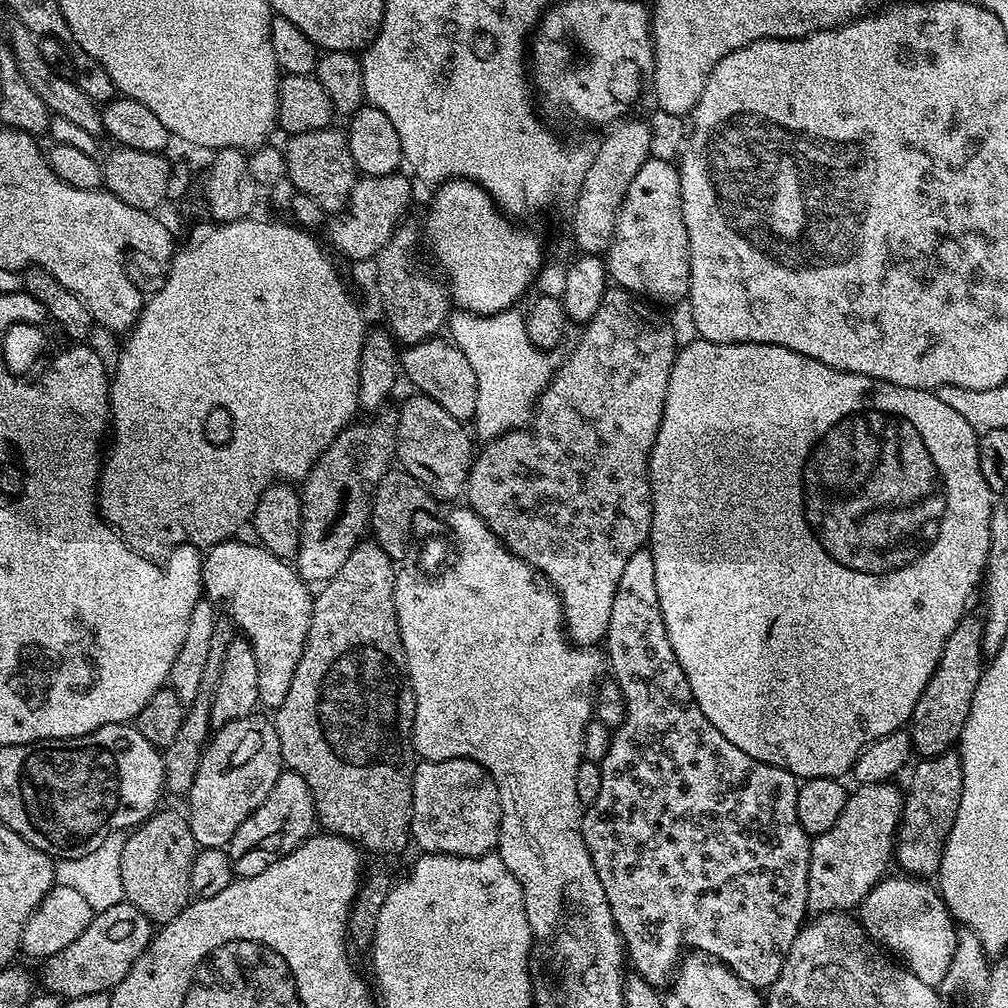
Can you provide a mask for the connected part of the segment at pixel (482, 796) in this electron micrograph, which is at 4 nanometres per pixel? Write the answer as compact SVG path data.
M443 760L442 762L427 761L426 766L417 767L412 775L412 831L410 833L414 844L420 847L421 853L441 852L451 856L486 856L499 845L500 842L500 799L498 786L490 778L490 774L478 762L473 760Z

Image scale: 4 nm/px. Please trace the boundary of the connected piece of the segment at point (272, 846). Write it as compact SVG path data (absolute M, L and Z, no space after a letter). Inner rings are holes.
M281 771L278 782L274 782L274 790L266 794L266 802L262 802L262 806L234 830L234 838L230 838L226 846L233 873L240 878L262 874L266 866L274 866L278 858L290 854L290 850L313 835L317 824L316 803L312 801L310 786L306 786L297 772Z

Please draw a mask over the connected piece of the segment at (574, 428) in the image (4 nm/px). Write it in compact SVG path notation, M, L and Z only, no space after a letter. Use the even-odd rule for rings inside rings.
M609 286L604 292L602 306L598 306L598 314L594 314L594 318L589 320L586 327L581 331L585 332L581 334L580 341L576 344L576 349L574 349L565 360L562 360L555 374L552 375L552 381L544 387L544 393L541 394L540 399L536 401L536 407L530 421L530 426L513 428L512 431L503 432L501 436L496 436L492 440L487 441L487 443L483 445L484 449L482 449L481 452L479 449L479 451L475 453L472 461L472 472L468 476L468 487L466 489L467 507L474 509L478 514L478 518L482 518L482 522L486 522L488 529L493 532L515 556L522 558L535 572L540 573L540 575L552 585L552 589L556 591L556 595L559 596L560 602L564 606L564 626L568 633L568 638L573 644L581 648L590 648L599 645L599 640L601 643L601 641L607 637L608 627L610 626L610 610L614 610L614 590L618 590L618 578L622 578L622 569L625 568L626 562L630 562L630 554L634 554L639 548L643 548L648 544L648 535L652 529L652 484L648 480L648 459L650 458L652 447L656 441L658 426L662 422L666 386L670 382L670 370L674 366L678 351L678 343L676 344L676 336L678 336L677 329L673 328L671 319L669 319L665 313L663 316L659 310L661 311L659 307L653 306L647 299L637 296L635 292L628 292L624 288Z

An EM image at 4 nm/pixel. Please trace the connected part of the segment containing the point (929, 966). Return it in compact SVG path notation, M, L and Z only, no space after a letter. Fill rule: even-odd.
M907 874L892 875L885 875L873 886L870 894L866 894L864 901L858 905L858 919L881 949L891 953L914 974L914 978L939 989L954 958L958 924L949 914L943 896L933 885L932 888L928 885L931 883L927 879Z

